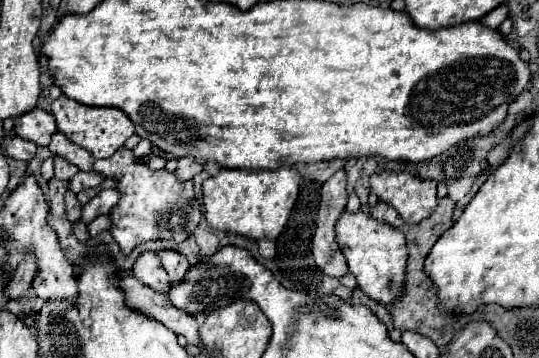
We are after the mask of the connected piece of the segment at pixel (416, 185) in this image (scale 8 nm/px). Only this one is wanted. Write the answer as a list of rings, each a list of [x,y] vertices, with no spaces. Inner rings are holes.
[[[381,170],[375,172],[369,182],[379,200],[391,204],[403,216],[403,220],[409,220],[409,224],[431,216],[433,208],[437,206],[435,180],[421,180],[409,172]]]

